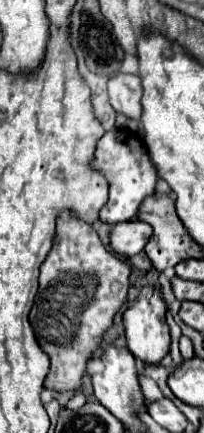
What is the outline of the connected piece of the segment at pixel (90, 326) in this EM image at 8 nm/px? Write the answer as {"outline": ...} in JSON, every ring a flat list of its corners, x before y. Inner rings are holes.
{"outline":[[72,211,58,215,54,247,40,267,40,289,30,311,30,319,42,319,42,349,50,355,50,389,64,393,80,387,88,357,126,301,128,277,130,265,106,251,92,225,78,221]]}

